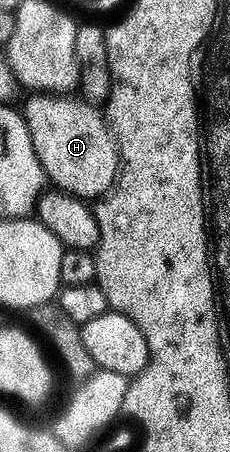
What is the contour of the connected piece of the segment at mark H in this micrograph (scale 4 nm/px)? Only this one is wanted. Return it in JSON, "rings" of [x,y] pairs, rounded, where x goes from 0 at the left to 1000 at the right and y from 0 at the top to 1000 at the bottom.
{"rings":[[[143,206],[122,228],[96,235],[104,272],[130,292],[148,336],[191,374],[191,392],[239,418],[317,429],[326,438],[417,442],[465,431],[504,409],[504,387],[522,374],[522,334],[504,330],[504,310],[457,246],[404,230],[378,215],[330,217],[313,208]]]}

